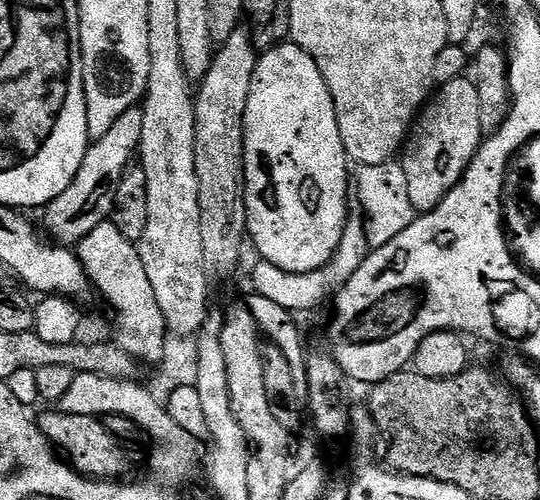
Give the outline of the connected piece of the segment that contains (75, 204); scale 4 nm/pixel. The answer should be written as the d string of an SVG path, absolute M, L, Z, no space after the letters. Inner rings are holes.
M139 105L131 106L114 124L106 131L106 136L95 139L89 145L86 156L66 192L62 192L52 202L49 202L44 214L43 229L48 229L47 237L55 240L59 245L69 248L75 247L98 224L109 221L114 208L114 196L118 188L118 180L122 180L122 172L126 172L128 166L133 165L134 155L140 149L142 140L142 116L143 109Z

